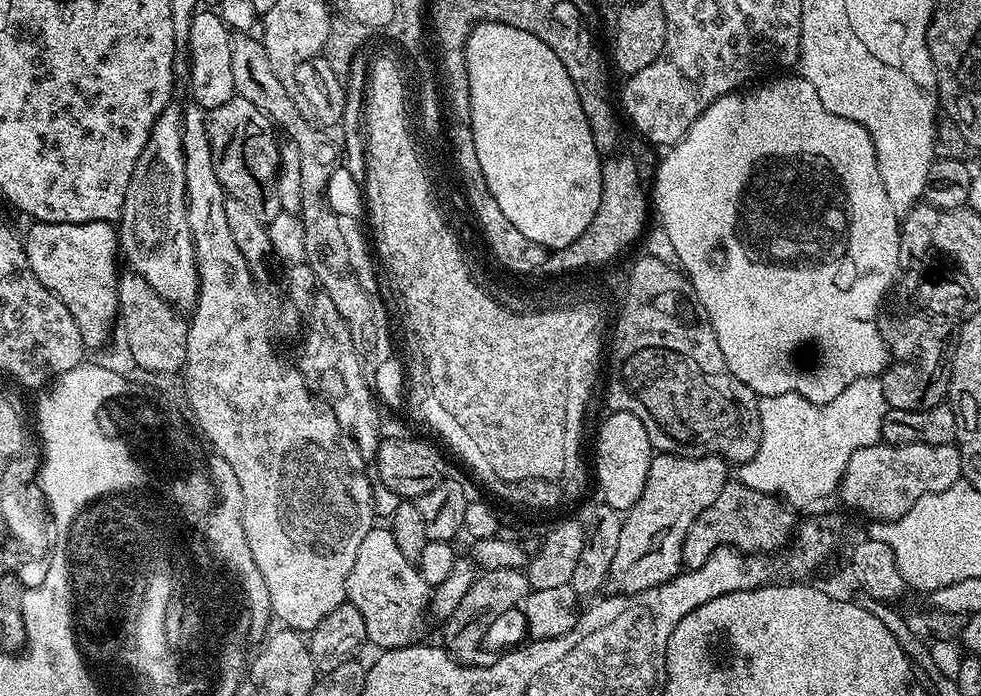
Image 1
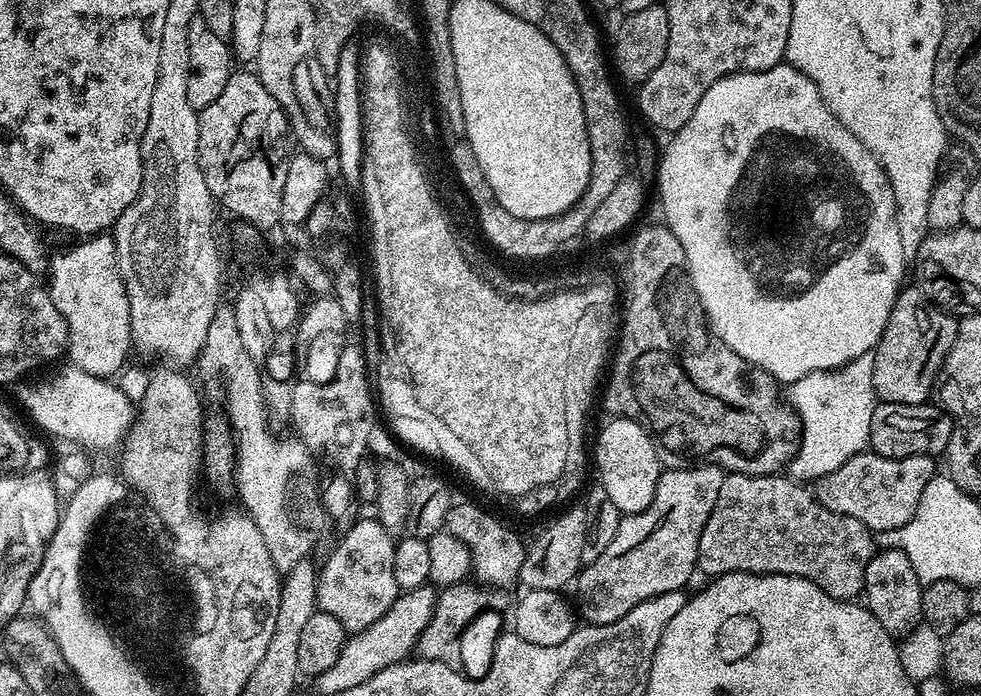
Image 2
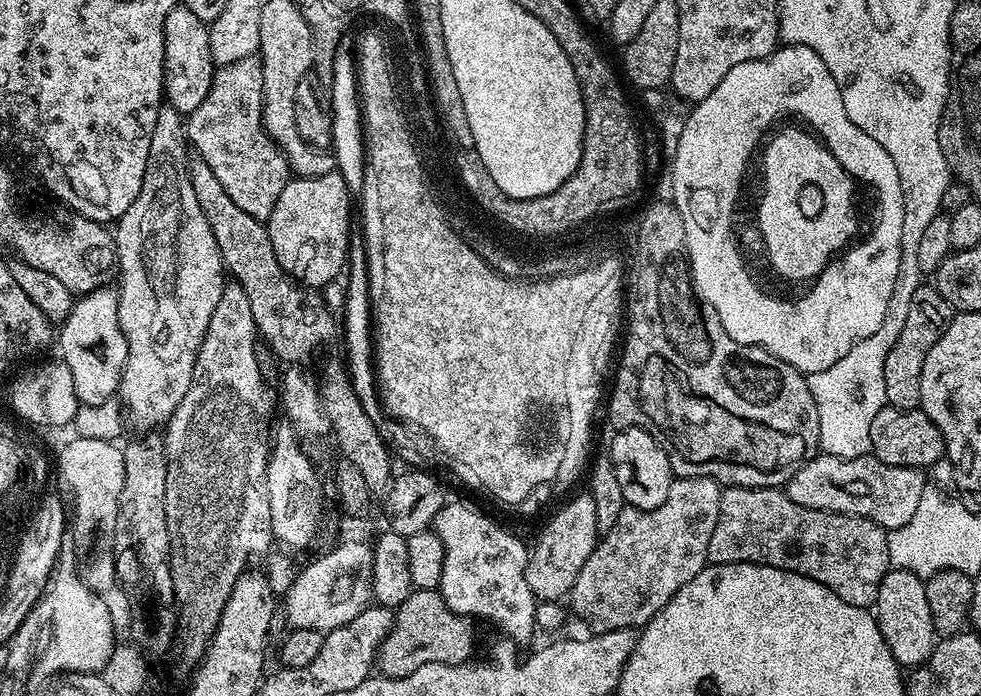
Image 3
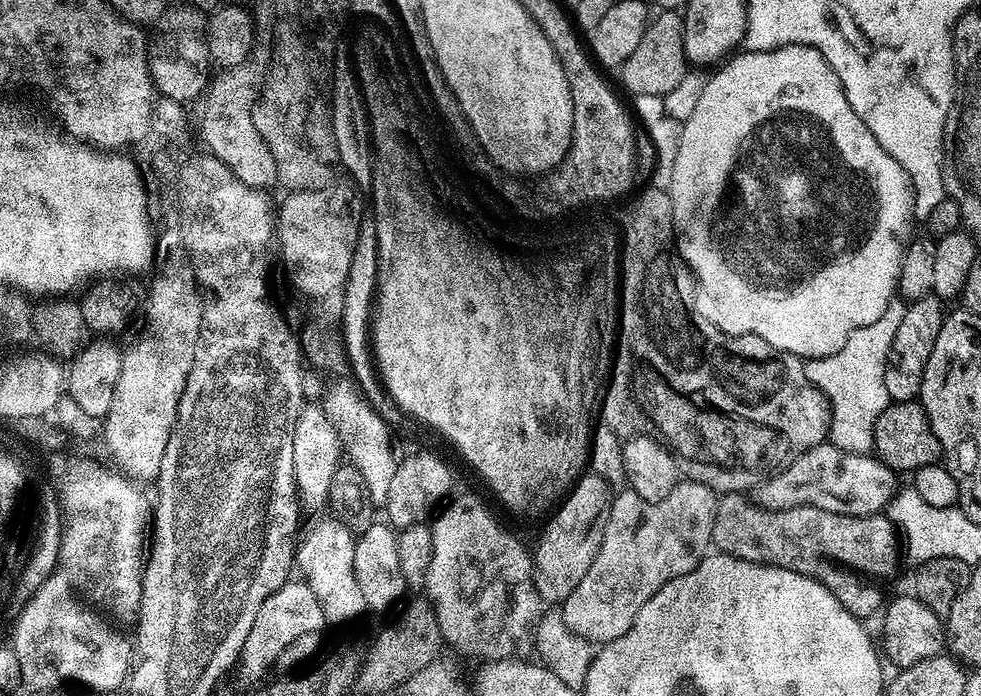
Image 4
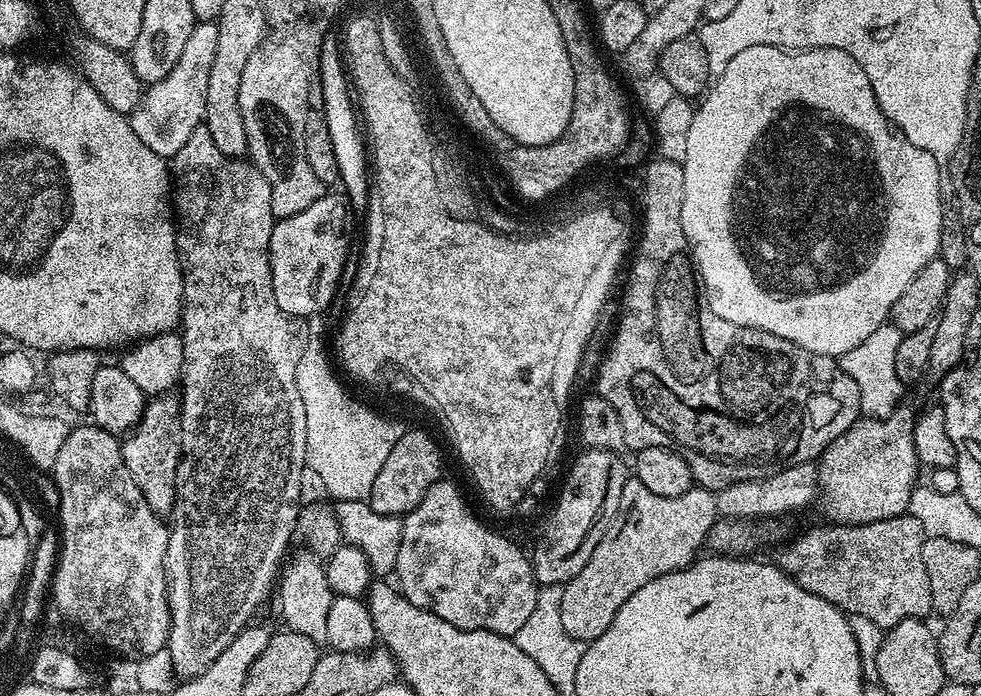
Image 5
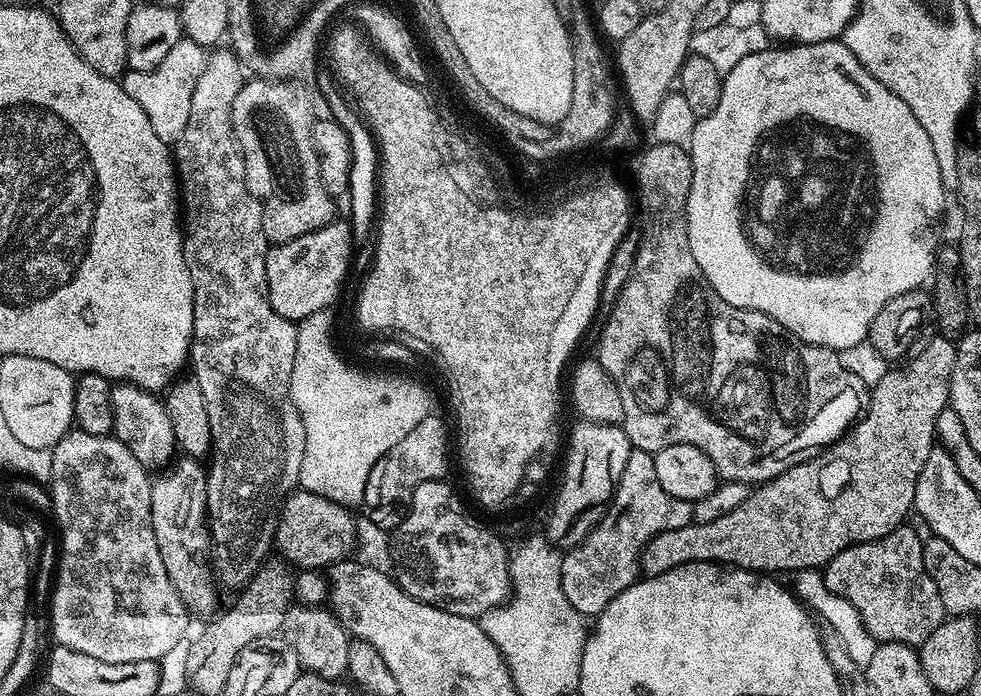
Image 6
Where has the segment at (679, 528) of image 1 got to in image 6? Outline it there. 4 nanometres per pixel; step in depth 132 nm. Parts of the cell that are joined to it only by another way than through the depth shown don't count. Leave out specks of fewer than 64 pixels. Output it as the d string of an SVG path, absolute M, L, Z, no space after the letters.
M632 451L626 458L626 470L612 495L606 511L596 527L581 539L576 548L563 553L562 590L581 616L599 616L622 590L636 583L642 572L642 557L649 542L666 530L678 530L693 523L693 501L674 498L662 490L658 474L654 470L654 455L650 452Z

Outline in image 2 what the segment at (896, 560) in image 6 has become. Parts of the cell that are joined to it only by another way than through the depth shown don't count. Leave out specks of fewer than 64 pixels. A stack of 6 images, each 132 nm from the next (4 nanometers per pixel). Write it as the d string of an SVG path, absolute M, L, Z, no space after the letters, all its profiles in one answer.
M741 472L727 473L722 487L718 489L718 502L714 502L714 510L710 510L710 518L706 518L706 526L700 535L697 569L701 573L704 571L708 578L727 572L797 576L814 582L814 586L836 600L855 601L864 590L866 566L870 566L878 551L878 545L872 541L874 533L858 518L850 518L822 506L815 495L804 488L807 487L788 474L747 476Z

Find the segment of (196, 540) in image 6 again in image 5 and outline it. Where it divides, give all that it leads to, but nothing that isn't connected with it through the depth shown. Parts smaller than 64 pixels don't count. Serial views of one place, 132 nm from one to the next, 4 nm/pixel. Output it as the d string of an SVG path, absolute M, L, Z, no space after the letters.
M175 395L153 396L145 403L144 413L135 429L123 437L120 449L126 470L138 482L150 510L164 518L176 501L176 468L180 465L180 413L182 404Z

